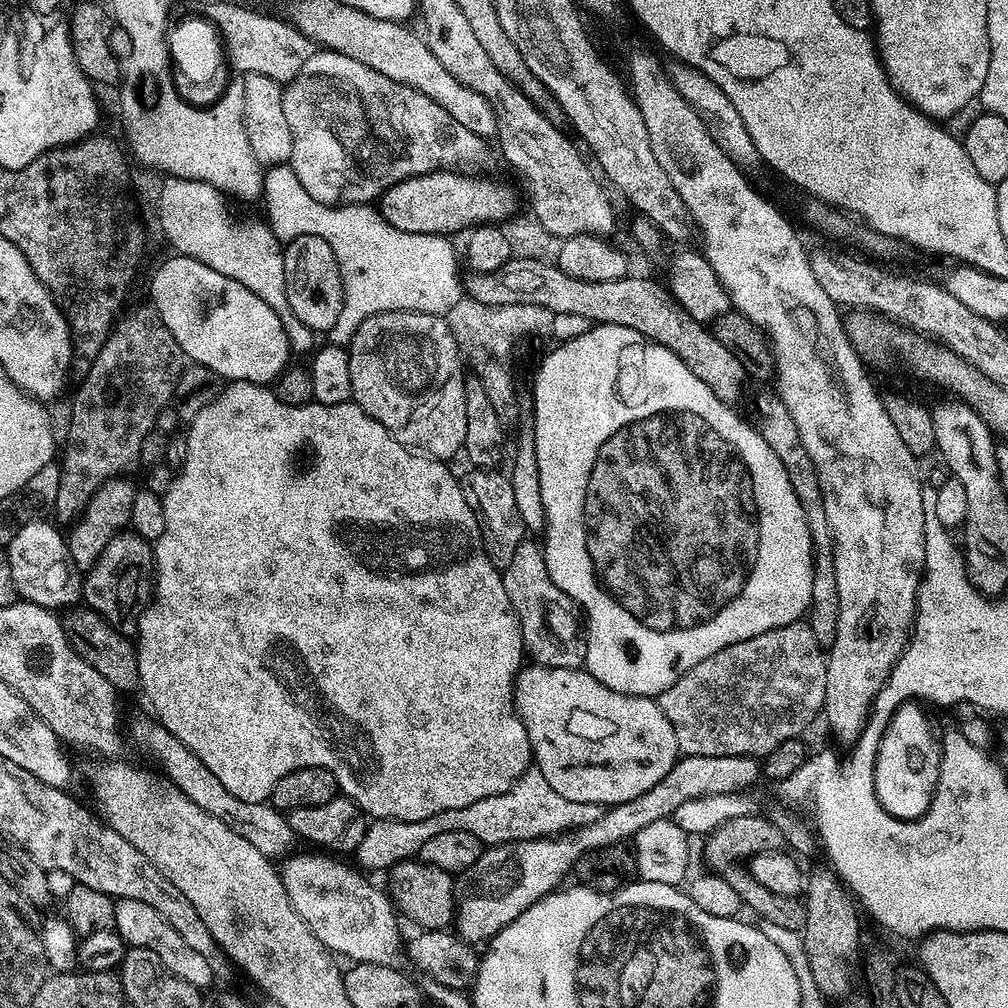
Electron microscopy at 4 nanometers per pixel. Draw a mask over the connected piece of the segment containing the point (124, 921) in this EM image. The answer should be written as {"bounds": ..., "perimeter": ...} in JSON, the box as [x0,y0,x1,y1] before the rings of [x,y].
{"bounds":[114,898,213,990],"perimeter":[[[134,898],[117,899],[114,906],[114,922],[116,923],[114,931],[121,936],[126,945],[154,950],[154,954],[158,954],[158,958],[162,958],[162,962],[166,966],[166,970],[170,970],[170,974],[182,978],[182,982],[190,982],[190,986],[201,990],[207,989],[207,984],[212,980],[213,963],[202,958],[202,954],[198,954],[198,950],[189,946],[182,939],[182,934],[178,934],[178,930],[174,930],[174,926],[167,924],[162,918],[162,914],[158,914],[158,910],[154,910],[154,906],[150,906],[146,902],[134,902]]]}

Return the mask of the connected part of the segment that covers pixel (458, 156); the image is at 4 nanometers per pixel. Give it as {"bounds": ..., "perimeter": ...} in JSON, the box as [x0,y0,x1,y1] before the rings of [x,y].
{"bounds":[282,50,485,206],"perimeter":[[[331,50],[313,51],[306,66],[302,66],[300,73],[283,85],[283,89],[282,111],[285,112],[286,122],[290,125],[290,138],[294,138],[290,167],[294,170],[294,174],[298,174],[298,182],[302,182],[302,186],[306,186],[306,194],[310,194],[310,198],[318,198],[318,202],[323,204],[333,206],[371,205],[373,202],[379,201],[384,192],[390,190],[390,186],[394,186],[398,182],[408,180],[411,176],[425,176],[427,172],[452,170],[460,166],[456,164],[472,164],[484,152],[485,141],[482,137],[466,130],[466,126],[459,124],[456,119],[450,118],[450,114],[446,114],[446,110],[442,110],[442,106],[438,106],[438,102],[430,102],[430,98],[426,98],[426,94],[418,94],[418,90],[414,90],[410,86],[402,86],[398,82],[394,82],[394,78],[386,78],[386,74],[378,74],[378,70],[370,70],[370,66],[362,66],[362,62],[354,62],[354,58],[346,58],[346,54],[338,54]]]}

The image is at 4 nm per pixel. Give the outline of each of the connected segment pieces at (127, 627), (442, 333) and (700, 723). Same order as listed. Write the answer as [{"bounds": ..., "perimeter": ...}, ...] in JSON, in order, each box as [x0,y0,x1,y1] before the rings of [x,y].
[{"bounds":[82,530,154,637],"perimeter":[[[125,530],[110,538],[110,546],[98,554],[94,566],[87,569],[85,580],[82,580],[82,600],[89,608],[93,608],[106,622],[110,622],[123,636],[131,637],[140,627],[140,615],[148,607],[154,595],[154,548],[136,531]]]},{"bounds":[346,312,466,462],"perimeter":[[[425,312],[374,314],[358,326],[346,347],[350,358],[352,400],[359,408],[366,410],[370,418],[382,422],[399,444],[433,460],[448,462],[451,456],[461,455],[466,438],[466,364],[444,316]]]},{"bounds":[658,622,828,758],"perimeter":[[[808,622],[787,624],[786,626],[778,626],[774,630],[766,630],[766,634],[754,634],[754,638],[746,638],[742,642],[734,642],[730,646],[718,650],[718,654],[710,654],[710,658],[706,658],[702,662],[698,662],[698,666],[686,670],[686,674],[682,674],[678,678],[678,682],[674,682],[674,686],[670,686],[666,691],[660,693],[658,703],[662,714],[666,714],[666,722],[670,722],[670,726],[674,726],[674,738],[678,738],[678,746],[683,755],[763,758],[766,754],[770,754],[770,750],[775,750],[780,743],[803,737],[805,735],[803,732],[815,722],[816,716],[818,720],[824,710],[827,669],[828,661],[825,649],[820,648],[810,624]]]}]

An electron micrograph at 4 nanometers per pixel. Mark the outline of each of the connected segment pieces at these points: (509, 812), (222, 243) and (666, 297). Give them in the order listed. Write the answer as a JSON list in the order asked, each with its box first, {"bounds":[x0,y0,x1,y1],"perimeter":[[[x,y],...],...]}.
[{"bounds":[442,766,605,846],"perimeter":[[[530,766],[502,794],[482,798],[465,808],[446,810],[442,813],[442,827],[446,830],[466,830],[480,840],[481,845],[491,846],[514,843],[515,840],[534,840],[544,837],[559,836],[569,829],[584,827],[598,822],[604,816],[605,805],[594,802],[570,802],[562,798],[550,782],[542,775],[542,770]]]},{"bounds":[160,176,318,353],"perimeter":[[[164,176],[164,185],[160,188],[160,228],[164,231],[169,242],[172,243],[171,251],[176,254],[183,254],[210,266],[210,270],[218,270],[218,274],[226,274],[226,278],[234,278],[234,282],[242,282],[246,290],[251,290],[278,314],[282,322],[282,330],[286,330],[289,349],[293,353],[311,353],[317,347],[318,336],[310,330],[290,310],[290,302],[286,298],[286,270],[284,269],[284,249],[282,241],[274,235],[267,223],[256,220],[235,220],[232,212],[228,209],[229,201],[216,189],[206,182],[187,180],[177,176]]]},{"bounds":[462,258,750,405],"perimeter":[[[513,258],[508,261],[506,266],[493,272],[469,271],[463,277],[462,288],[468,298],[477,299],[478,302],[488,306],[533,304],[548,308],[555,314],[582,314],[582,318],[586,318],[593,325],[617,324],[618,326],[626,326],[630,330],[638,330],[638,334],[645,336],[651,343],[662,346],[666,350],[670,350],[670,354],[682,358],[686,367],[694,374],[698,374],[698,378],[702,378],[702,382],[706,382],[706,386],[710,386],[714,390],[714,394],[718,394],[718,398],[723,404],[739,405],[740,395],[744,392],[744,383],[749,383],[750,380],[748,371],[744,369],[742,362],[738,362],[738,358],[734,358],[734,354],[730,354],[730,350],[726,350],[726,346],[722,346],[722,342],[718,342],[718,338],[714,338],[711,330],[705,325],[699,324],[694,318],[690,318],[690,314],[686,314],[683,306],[672,297],[672,293],[661,281],[659,284],[656,280],[647,280],[644,276],[629,274],[614,282],[582,282],[580,278],[570,278],[570,274],[562,274],[562,270],[556,267],[555,263],[546,260],[517,260]]]}]

